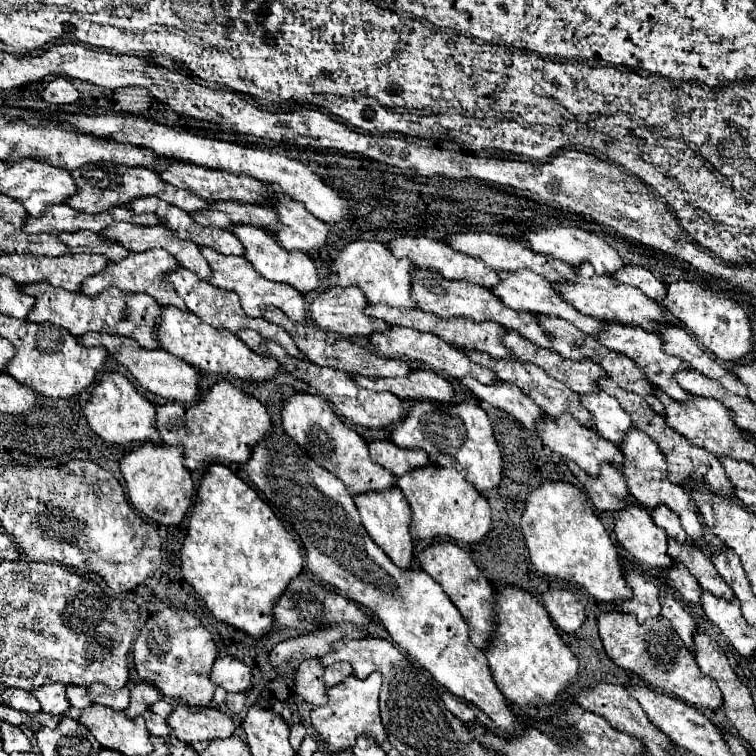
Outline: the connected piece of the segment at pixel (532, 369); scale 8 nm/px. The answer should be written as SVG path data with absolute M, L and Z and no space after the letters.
M459 347L459 349L463 349L463 351L467 351L469 353L469 359L471 361L477 361L477 363L481 363L481 365L485 365L487 369L491 369L493 373L497 373L497 377L499 379L505 379L505 381L511 381L513 385L517 385L527 397L531 397L547 415L561 415L563 411L569 411L581 425L585 425L585 427L591 427L593 425L593 419L589 417L589 411L585 411L585 407L579 403L579 399L577 399L577 393L573 393L563 381L557 381L557 379L551 379L549 375L545 375L545 371L541 369L541 367L537 367L537 365L533 365L533 363L515 363L515 361L511 361L511 359L495 359L495 357L489 357L487 353L479 353L479 351L475 351L475 349L471 349L471 347Z

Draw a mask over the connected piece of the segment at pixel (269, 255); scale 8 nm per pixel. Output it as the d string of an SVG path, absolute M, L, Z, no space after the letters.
M233 225L231 233L241 241L243 249L245 249L245 259L253 265L253 269L261 277L265 277L269 281L277 281L277 283L287 283L287 285L295 287L299 293L309 293L319 287L317 269L305 253L287 251L285 247L277 245L277 241L273 241L273 237L267 231L263 231L261 227L255 227L255 225Z

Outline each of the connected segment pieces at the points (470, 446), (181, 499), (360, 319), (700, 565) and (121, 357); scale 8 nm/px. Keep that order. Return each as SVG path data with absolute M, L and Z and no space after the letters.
M417 401L393 427L391 441L407 449L423 449L425 453L429 453L431 463L463 471L465 479L473 483L477 491L495 489L501 483L501 465L503 465L501 451L493 437L487 413L475 401L461 401L461 403Z
M143 443L127 453L119 461L121 473L127 483L129 501L149 519L155 519L161 525L179 525L195 501L195 485L191 473L183 467L183 449Z
M327 287L323 293L319 293L311 303L309 303L309 317L315 321L315 325L323 331L337 333L345 339L349 337L369 337L373 331L387 329L387 323L375 317L367 317L363 313L363 307L367 305L365 295L361 295L361 289L357 287Z
M669 537L669 551L667 553L675 561L681 561L691 571L691 575L699 581L699 585L703 589L709 589L709 591L717 593L719 597L733 597L733 591L729 589L725 579L713 567L711 559L701 549L687 545L687 543L677 543L675 539Z
M87 333L83 337L77 337L83 345L101 345L107 349L107 353L117 359L121 365L125 365L133 377L139 381L139 385L159 397L171 399L171 401L197 401L199 399L199 373L195 367L185 363L183 359L165 353L163 349L143 349L137 345L137 341L121 335L103 335L103 333Z

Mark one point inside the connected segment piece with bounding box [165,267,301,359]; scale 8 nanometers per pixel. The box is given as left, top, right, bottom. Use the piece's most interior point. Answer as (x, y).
(218, 307)

